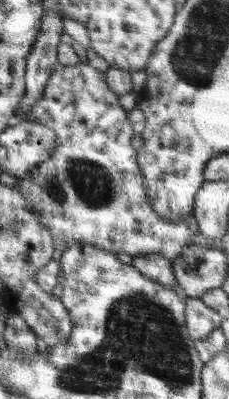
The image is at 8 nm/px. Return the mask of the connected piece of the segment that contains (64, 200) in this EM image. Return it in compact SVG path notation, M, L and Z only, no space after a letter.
M57 64L54 72L49 75L49 78L45 83L42 97L34 102L34 105L28 110L26 116L27 123L45 125L45 127L51 129L51 131L57 135L58 139L57 146L53 150L50 150L48 159L36 164L35 168L32 168L32 171L29 171L25 176L20 178L17 185L18 191L26 197L28 206L32 208L32 212L36 212L40 221L50 230L50 235L54 242L54 253L52 259L49 260L49 263L44 267L44 269L37 271L37 274L34 274L33 276L34 281L45 292L51 293L53 287L57 286L57 282L59 282L57 278L59 278L60 258L62 252L75 243L87 243L94 247L103 249L105 252L112 252L114 255L118 253L129 254L133 257L137 255L161 255L171 260L173 260L187 245L193 244L191 237L198 234L197 221L193 213L177 222L168 222L168 220L163 220L156 212L154 212L152 205L149 204L148 190L145 188L144 180L142 180L142 174L139 165L137 164L137 149L131 145L131 139L135 136L135 132L131 129L129 121L127 121L127 112L119 104L119 95L108 87L105 73L95 70L95 68L91 68L89 64L78 64L73 66Z

